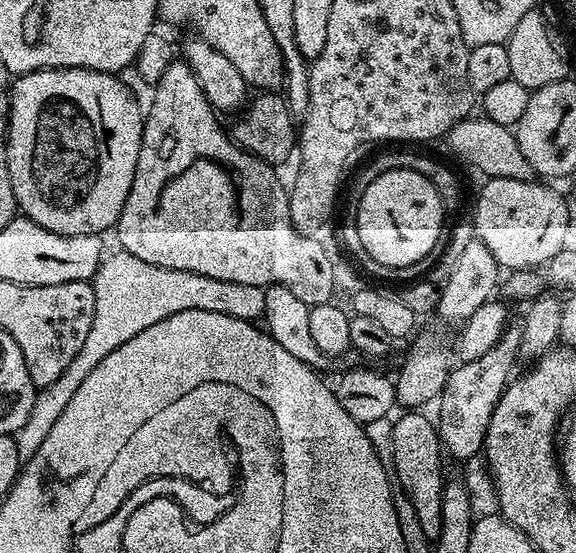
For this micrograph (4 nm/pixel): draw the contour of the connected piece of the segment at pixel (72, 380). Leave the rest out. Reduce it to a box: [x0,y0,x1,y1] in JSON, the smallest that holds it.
[14,250,266,461]

